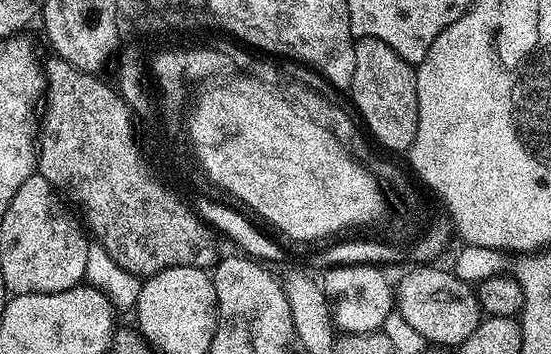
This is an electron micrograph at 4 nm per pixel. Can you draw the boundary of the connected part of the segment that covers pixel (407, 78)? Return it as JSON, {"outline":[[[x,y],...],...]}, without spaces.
{"outline":[[[359,37],[354,50],[354,78],[350,95],[368,127],[364,127],[367,135],[392,152],[407,153],[418,134],[416,68],[394,54],[386,42],[378,42],[378,38]]]}

